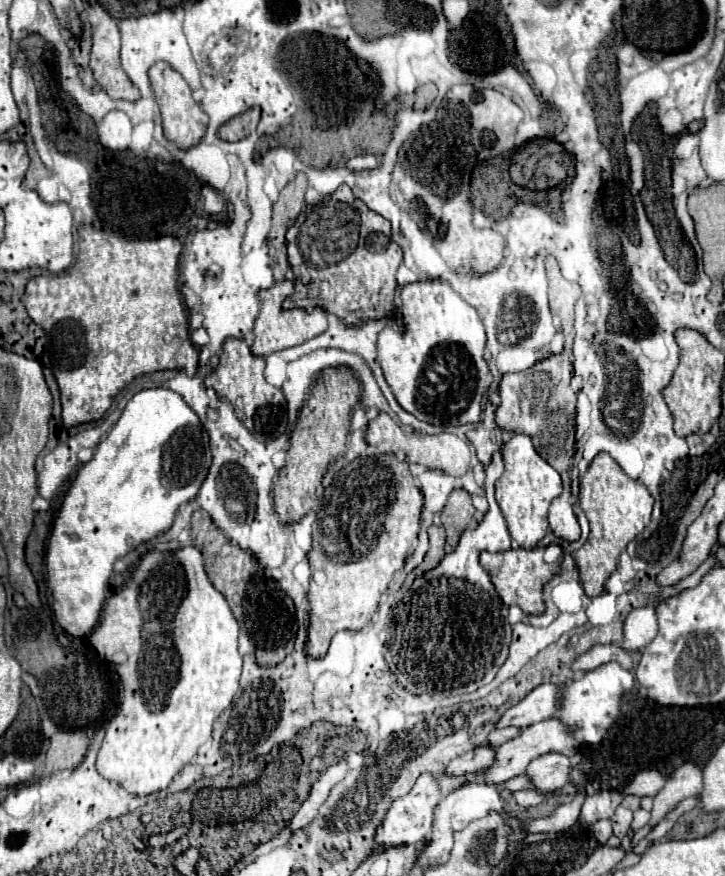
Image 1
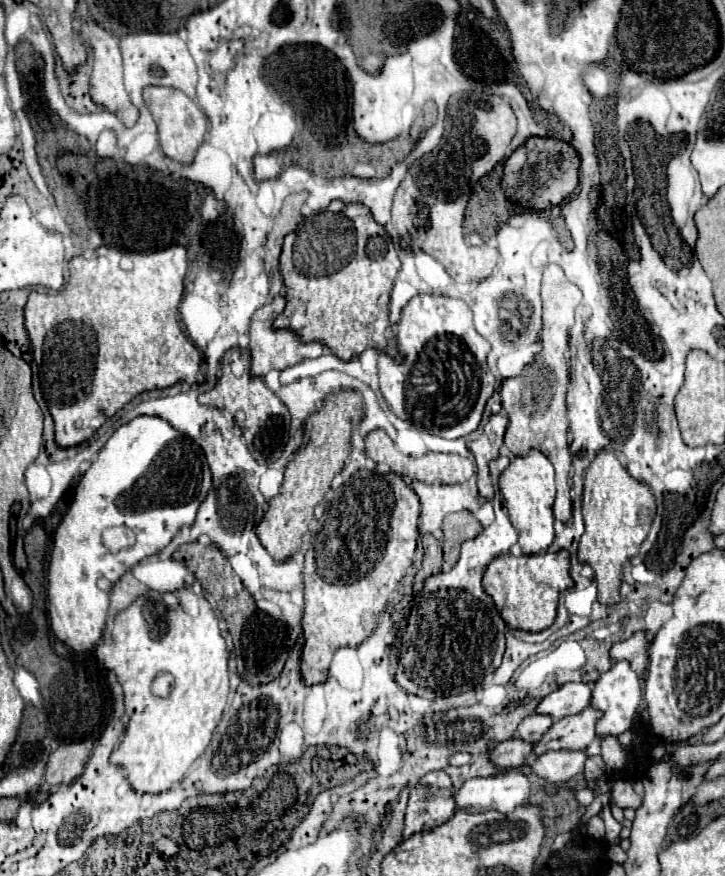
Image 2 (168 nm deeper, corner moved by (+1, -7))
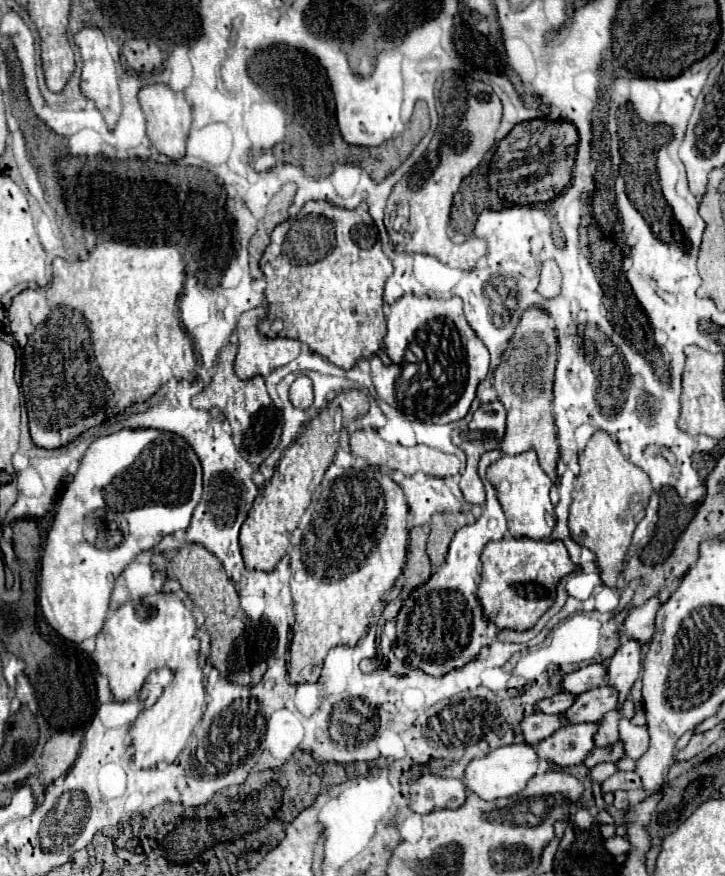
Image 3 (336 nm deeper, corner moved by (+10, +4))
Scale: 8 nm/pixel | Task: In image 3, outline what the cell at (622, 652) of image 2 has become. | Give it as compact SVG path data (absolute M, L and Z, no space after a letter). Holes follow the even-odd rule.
M652 597L642 607L630 609L626 621L618 629L618 635L620 637L626 635L628 639L634 639L638 643L650 643L652 633L654 633L654 617L656 617L658 607L660 607L660 601L656 597Z

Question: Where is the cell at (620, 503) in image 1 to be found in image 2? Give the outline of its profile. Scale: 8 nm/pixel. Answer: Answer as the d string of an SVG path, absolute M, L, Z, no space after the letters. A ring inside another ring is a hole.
M601 450L585 472L585 534L579 542L579 562L595 570L599 584L599 602L613 606L619 602L623 566L639 554L641 542L647 538L655 516L655 496L645 482L635 480L617 460L615 452Z

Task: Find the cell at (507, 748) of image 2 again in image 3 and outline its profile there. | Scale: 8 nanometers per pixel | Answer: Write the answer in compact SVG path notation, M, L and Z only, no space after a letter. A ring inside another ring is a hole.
M534 713L534 715L524 717L514 727L514 735L516 737L524 737L524 743L528 743L528 745L538 745L542 739L552 735L560 725L562 725L562 717L560 715L548 717L544 713Z

